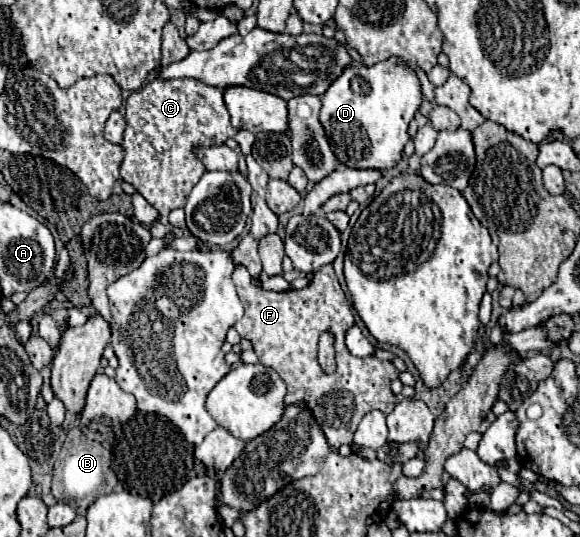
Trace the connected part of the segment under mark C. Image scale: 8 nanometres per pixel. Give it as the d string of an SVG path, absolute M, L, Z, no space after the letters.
M172 79L172 81L152 81L146 83L140 91L134 91L126 99L126 131L124 143L126 149L124 163L120 167L120 177L134 185L134 189L162 215L166 217L172 209L184 207L192 187L200 181L206 173L206 167L200 159L192 153L194 145L220 145L228 137L234 137L234 127L230 125L230 113L224 103L220 101L220 91L214 87L204 85L196 79Z

